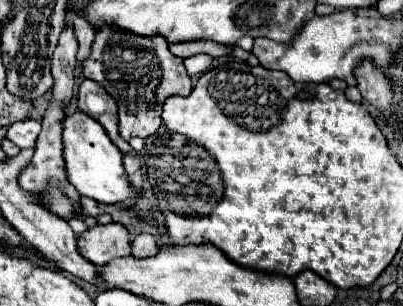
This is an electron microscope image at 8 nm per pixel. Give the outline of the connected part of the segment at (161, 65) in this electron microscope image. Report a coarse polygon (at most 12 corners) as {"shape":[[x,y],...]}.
{"shape":[[114,24],[82,62],[124,140],[154,134],[192,82],[164,36]]}

